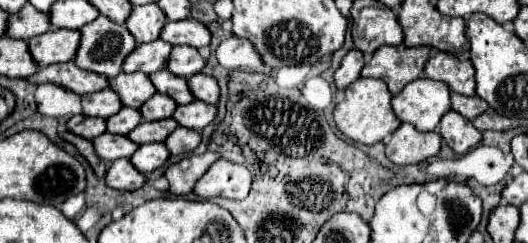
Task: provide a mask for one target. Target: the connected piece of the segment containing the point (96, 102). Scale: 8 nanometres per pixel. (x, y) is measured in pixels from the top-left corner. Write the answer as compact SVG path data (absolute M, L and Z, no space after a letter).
M111 87L83 97L83 113L85 115L107 119L109 115L113 115L117 111L121 111L121 97Z

